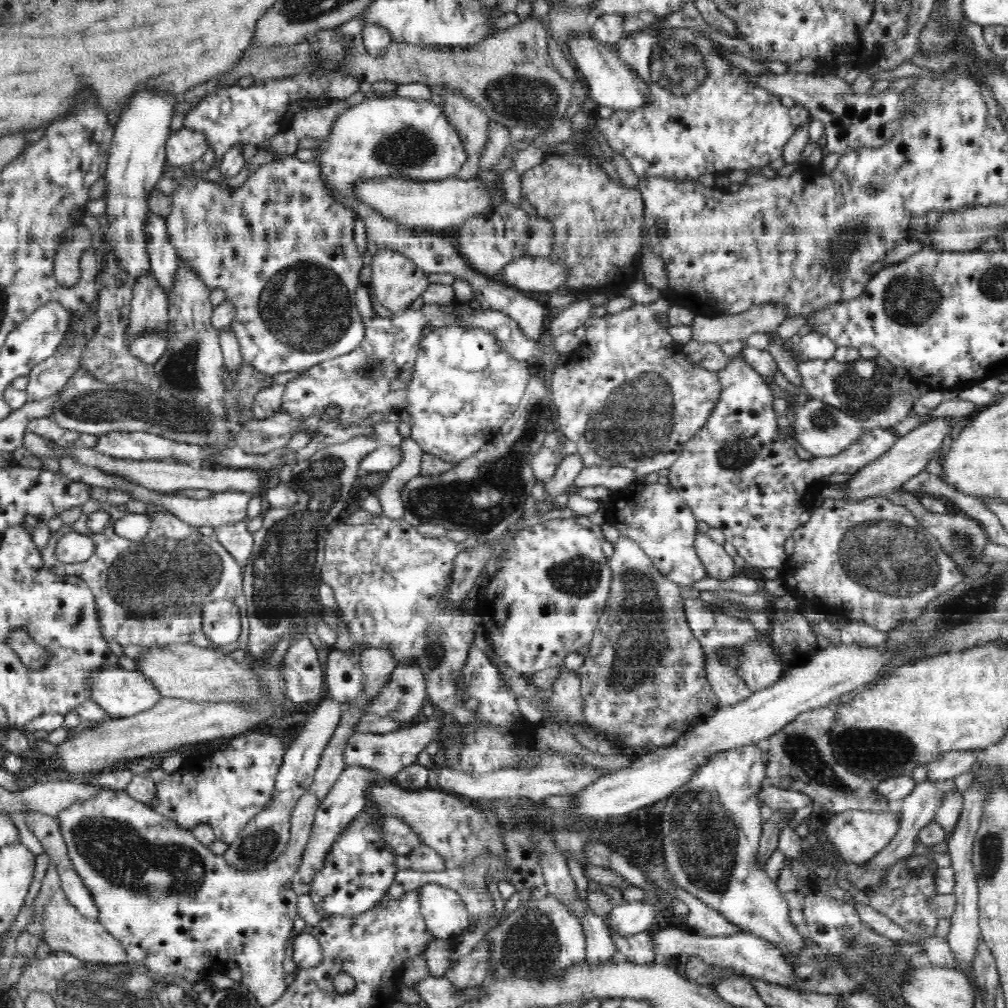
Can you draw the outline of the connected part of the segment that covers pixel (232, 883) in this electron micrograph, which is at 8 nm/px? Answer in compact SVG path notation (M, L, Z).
M369 646L360 655L366 679L365 690L362 695L344 704L344 714L320 756L312 784L293 809L289 844L274 862L267 863L261 871L238 870L230 866L222 855L213 854L200 842L190 829L176 825L162 817L162 814L156 814L150 805L132 798L124 790L100 790L90 799L72 803L56 816L68 856L84 885L90 890L95 908L98 908L99 923L122 945L123 952L126 952L133 965L150 969L154 977L180 974L182 978L199 984L206 968L212 968L218 960L234 960L241 970L241 978L244 978L243 985L257 998L258 1004L265 1007L283 995L287 987L284 981L286 973L282 967L284 950L296 920L298 906L298 895L292 889L284 888L284 884L291 882L291 878L298 872L316 812L346 768L343 752L348 740L356 732L358 720L368 714L368 706L377 700L380 689L390 680L398 665L390 650Z

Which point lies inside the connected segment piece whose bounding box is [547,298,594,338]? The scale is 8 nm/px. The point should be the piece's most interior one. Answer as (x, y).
(577, 313)

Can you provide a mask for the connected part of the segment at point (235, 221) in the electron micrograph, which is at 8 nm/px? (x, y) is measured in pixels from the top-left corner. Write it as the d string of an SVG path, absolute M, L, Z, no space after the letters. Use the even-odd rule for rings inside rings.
M295 155L273 159L260 165L240 188L228 188L225 184L215 184L212 179L186 179L184 176L175 179L179 187L171 194L174 212L164 220L167 227L167 238L174 246L176 254L193 276L202 280L206 288L224 288L228 294L228 301L234 308L234 322L231 331L243 356L243 362L250 365L257 372L265 376L280 374L281 372L304 372L310 367L320 365L322 361L348 354L360 346L365 338L365 329L362 317L355 308L355 294L361 283L358 274L363 268L363 256L358 251L354 240L354 218L356 214L348 207L336 201L324 184L320 181L319 166L314 161L302 162Z

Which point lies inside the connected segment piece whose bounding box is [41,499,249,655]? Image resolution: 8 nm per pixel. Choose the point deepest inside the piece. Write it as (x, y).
(152, 592)

